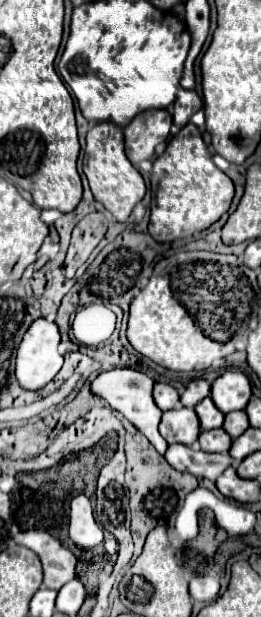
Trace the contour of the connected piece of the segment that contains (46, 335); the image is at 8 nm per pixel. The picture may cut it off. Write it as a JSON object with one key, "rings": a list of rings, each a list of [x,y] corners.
{"rings":[[[36,319],[30,325],[16,357],[16,377],[24,389],[36,391],[56,377],[64,363],[58,345],[60,333],[56,323]]]}

